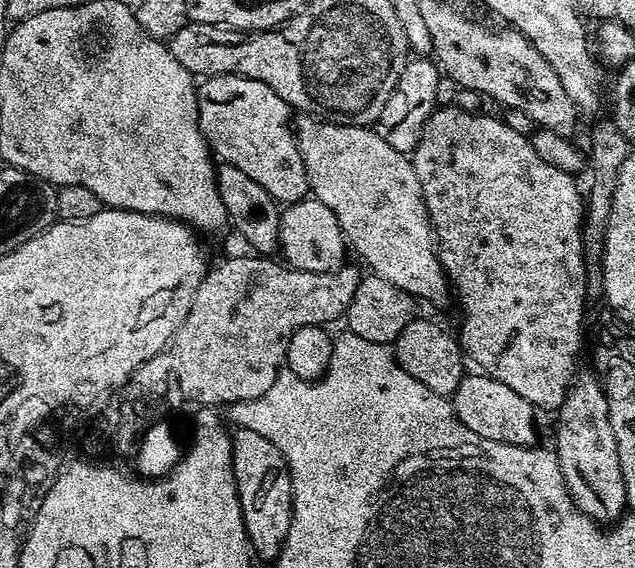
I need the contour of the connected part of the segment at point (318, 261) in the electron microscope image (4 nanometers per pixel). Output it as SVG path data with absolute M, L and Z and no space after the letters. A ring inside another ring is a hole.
M307 199L297 201L285 206L281 210L282 222L278 232L278 244L280 246L281 260L289 268L300 271L312 271L313 273L327 273L333 269L339 269L347 260L348 244L342 233L341 225L337 217L324 205L324 203Z

